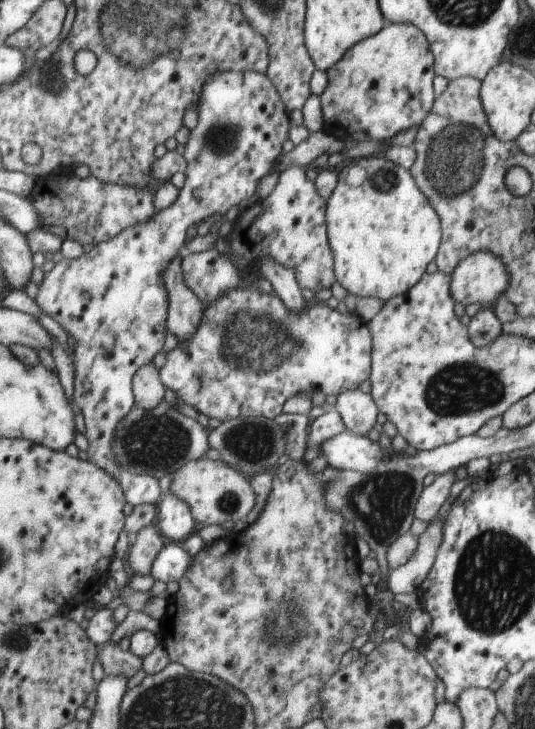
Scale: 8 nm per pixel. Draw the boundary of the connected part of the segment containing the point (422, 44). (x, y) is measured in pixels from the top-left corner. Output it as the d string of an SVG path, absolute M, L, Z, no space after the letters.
M386 22L376 35L352 46L335 66L326 71L326 76L328 86L319 96L324 121L342 130L339 138L358 143L372 139L390 139L402 130L407 131L412 125L420 125L433 108L436 98L433 92L436 76L434 56L431 54L429 41L410 23Z

